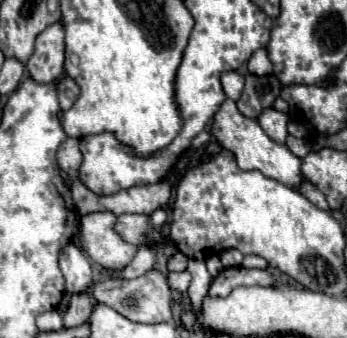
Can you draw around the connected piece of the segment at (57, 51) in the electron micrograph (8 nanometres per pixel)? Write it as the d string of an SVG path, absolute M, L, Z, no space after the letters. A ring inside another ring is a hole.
M60 23L46 27L36 37L36 49L26 69L36 83L52 83L64 73L64 31Z

